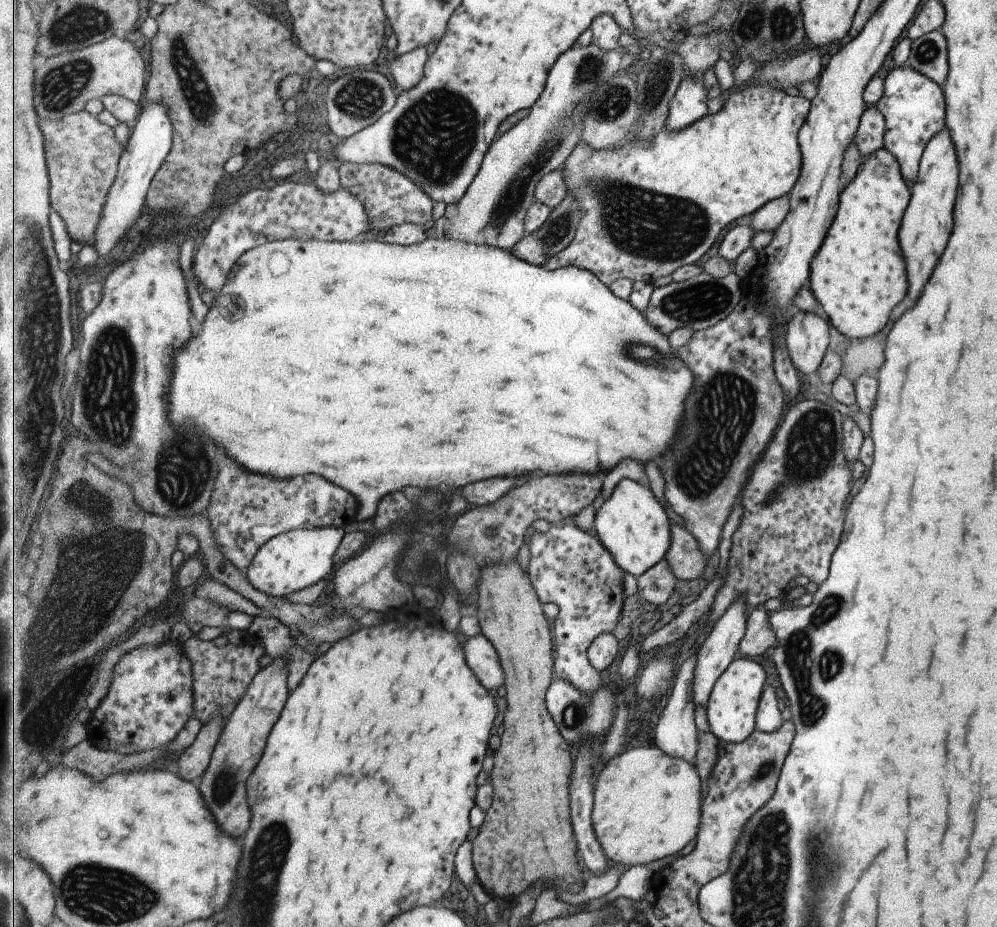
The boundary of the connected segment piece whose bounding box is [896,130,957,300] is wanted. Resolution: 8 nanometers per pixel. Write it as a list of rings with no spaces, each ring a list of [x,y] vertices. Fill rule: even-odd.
[[[945,130],[931,137],[923,149],[916,182],[909,186],[910,197],[902,214],[897,231],[897,242],[903,254],[905,274],[907,274],[907,296],[917,300],[925,282],[929,280],[933,266],[937,264],[941,252],[945,250],[947,238],[951,234],[951,210],[957,184],[957,164],[951,140]]]

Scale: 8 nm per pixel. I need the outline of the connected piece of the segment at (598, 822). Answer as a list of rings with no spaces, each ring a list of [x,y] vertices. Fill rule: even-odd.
[[[655,744],[631,748],[609,760],[594,784],[594,831],[607,858],[635,867],[681,852],[695,838],[702,821],[701,778],[690,762],[668,755]]]

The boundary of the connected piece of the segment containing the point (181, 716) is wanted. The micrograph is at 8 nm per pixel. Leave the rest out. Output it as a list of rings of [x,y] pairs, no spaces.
[[[168,640],[168,643],[159,645],[157,648],[155,646],[141,646],[140,648],[134,649],[129,653],[125,654],[120,658],[120,660],[114,665],[112,669],[112,678],[110,685],[108,686],[107,694],[99,702],[98,707],[95,709],[89,720],[89,738],[87,740],[91,741],[97,748],[108,750],[108,751],[117,751],[118,753],[139,753],[141,751],[151,751],[152,749],[157,749],[159,747],[167,746],[171,741],[175,740],[175,737],[183,727],[187,724],[193,714],[194,714],[194,673],[192,672],[192,666],[189,662],[189,659],[182,652],[183,644],[180,643],[171,643]]]

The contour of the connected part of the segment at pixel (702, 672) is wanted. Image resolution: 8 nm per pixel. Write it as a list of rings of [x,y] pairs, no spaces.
[[[737,601],[732,605],[726,615],[720,618],[714,630],[704,639],[704,643],[695,656],[695,668],[693,679],[693,698],[695,706],[707,706],[710,701],[714,686],[718,678],[729,668],[729,665],[740,653],[740,642],[747,630],[748,605],[746,601]]]

